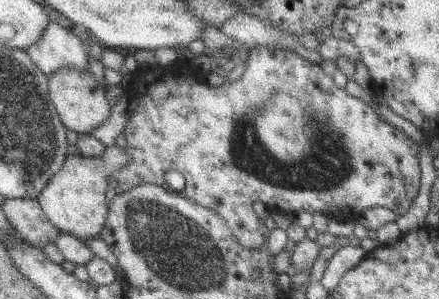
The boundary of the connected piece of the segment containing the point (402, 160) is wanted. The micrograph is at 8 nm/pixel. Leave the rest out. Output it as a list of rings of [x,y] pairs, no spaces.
[[[253,46],[249,53],[250,56],[246,61],[246,68],[241,79],[234,82],[226,79],[223,84],[217,87],[209,85],[200,70],[194,69],[193,73],[187,73],[186,68],[184,68],[186,62],[181,59],[177,59],[168,66],[159,64],[146,69],[140,68],[137,72],[132,73],[132,77],[127,83],[126,92],[129,102],[138,100],[139,106],[131,111],[129,122],[125,127],[124,133],[125,138],[127,138],[125,149],[127,149],[129,161],[115,174],[119,188],[129,191],[129,189],[133,190],[139,185],[154,184],[169,189],[169,192],[171,191],[173,194],[180,194],[179,191],[171,189],[165,181],[167,171],[179,171],[185,178],[186,184],[181,196],[192,199],[220,215],[228,223],[232,234],[239,240],[239,245],[245,249],[257,249],[264,246],[270,234],[270,230],[255,214],[253,209],[255,201],[261,201],[264,204],[275,203],[277,207],[285,209],[285,212],[291,211],[291,213],[293,211],[306,211],[312,214],[317,213],[317,211],[324,211],[333,217],[347,217],[348,221],[349,217],[359,217],[369,207],[387,207],[399,216],[407,213],[411,202],[420,191],[422,172],[419,145],[414,143],[413,139],[408,137],[402,129],[389,125],[381,119],[378,113],[369,107],[369,103],[351,96],[345,88],[339,88],[332,76],[323,72],[319,64],[313,64],[294,51],[285,51],[281,48]]]

